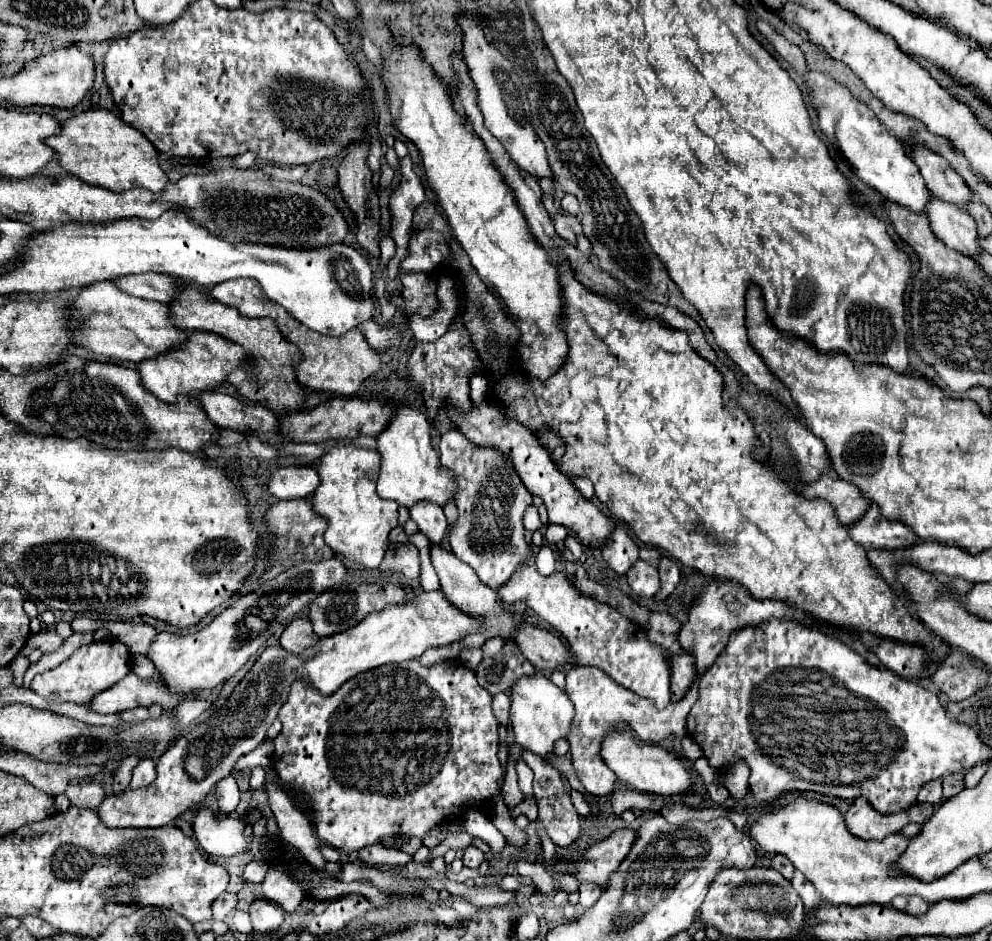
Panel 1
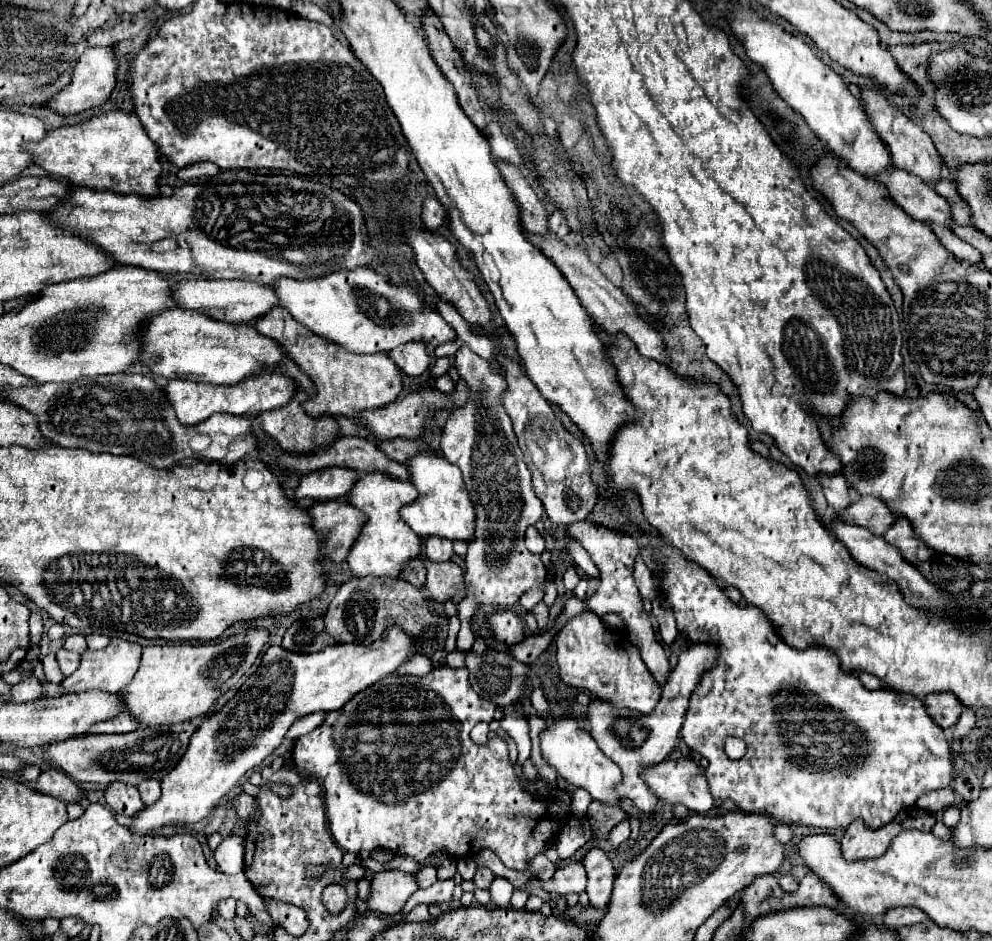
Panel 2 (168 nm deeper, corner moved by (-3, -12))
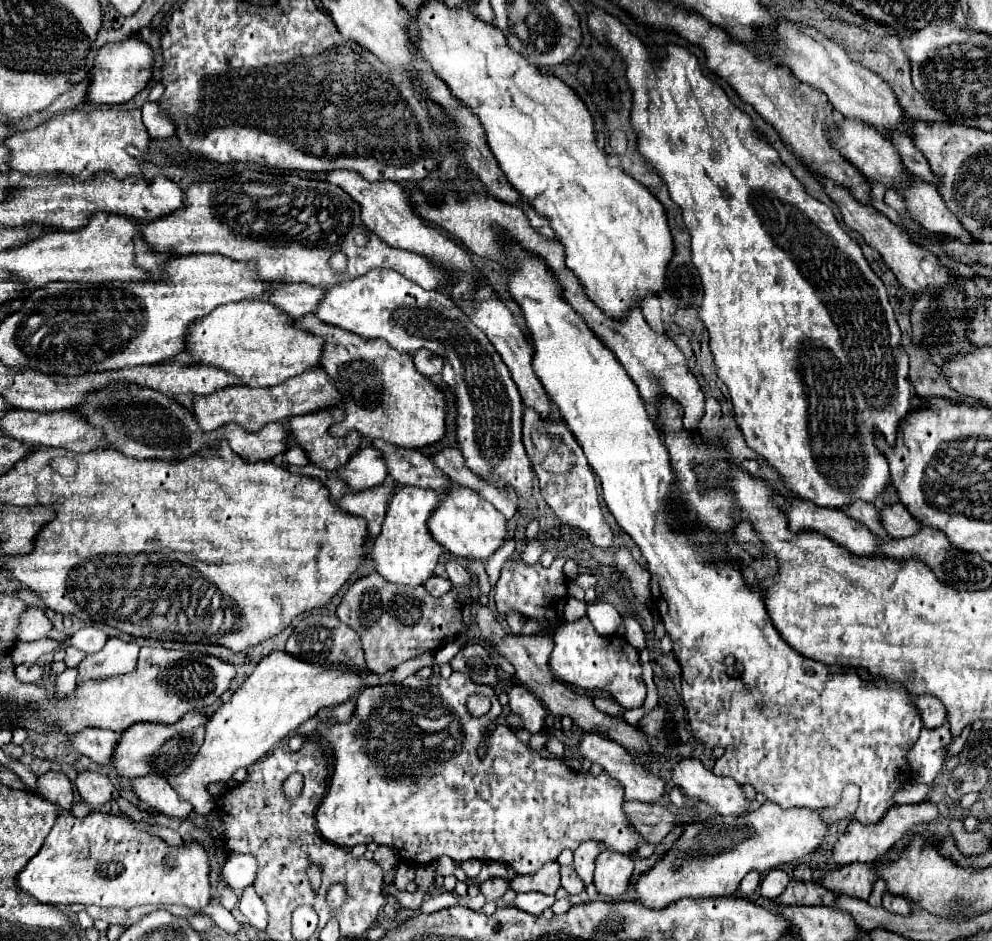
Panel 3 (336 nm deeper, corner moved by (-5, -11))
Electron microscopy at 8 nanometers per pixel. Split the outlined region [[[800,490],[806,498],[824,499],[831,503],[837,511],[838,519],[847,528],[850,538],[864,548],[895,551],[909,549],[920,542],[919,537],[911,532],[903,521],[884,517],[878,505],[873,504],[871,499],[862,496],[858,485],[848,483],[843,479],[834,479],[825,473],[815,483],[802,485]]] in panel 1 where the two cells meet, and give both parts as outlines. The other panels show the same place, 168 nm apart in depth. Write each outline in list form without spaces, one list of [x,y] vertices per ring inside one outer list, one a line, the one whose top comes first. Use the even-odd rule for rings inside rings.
[[[828,473],[821,475],[815,483],[802,485],[800,490],[806,498],[824,499],[831,503],[846,528],[860,521],[873,504],[871,499],[862,496],[858,485],[834,479]]]
[[[871,504],[866,515],[847,531],[855,543],[871,550],[904,550],[920,542],[908,525],[884,517],[876,504]]]

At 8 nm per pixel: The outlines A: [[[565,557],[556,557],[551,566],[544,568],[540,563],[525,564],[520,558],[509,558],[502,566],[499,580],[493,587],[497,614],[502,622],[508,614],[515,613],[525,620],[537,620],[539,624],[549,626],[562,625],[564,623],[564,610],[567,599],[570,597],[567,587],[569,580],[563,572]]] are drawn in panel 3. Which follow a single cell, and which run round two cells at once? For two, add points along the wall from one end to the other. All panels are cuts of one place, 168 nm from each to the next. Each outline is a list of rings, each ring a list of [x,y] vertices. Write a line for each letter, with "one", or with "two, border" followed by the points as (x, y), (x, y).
A: one

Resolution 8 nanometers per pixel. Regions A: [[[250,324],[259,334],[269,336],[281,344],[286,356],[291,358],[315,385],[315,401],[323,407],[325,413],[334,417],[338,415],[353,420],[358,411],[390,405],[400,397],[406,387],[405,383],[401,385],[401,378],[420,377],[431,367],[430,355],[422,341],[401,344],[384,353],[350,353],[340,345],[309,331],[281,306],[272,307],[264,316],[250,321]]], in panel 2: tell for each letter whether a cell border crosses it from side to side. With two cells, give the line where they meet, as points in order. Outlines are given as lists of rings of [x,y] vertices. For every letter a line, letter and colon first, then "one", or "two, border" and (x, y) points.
A: two, border (387, 352), (386, 354), (403, 376)

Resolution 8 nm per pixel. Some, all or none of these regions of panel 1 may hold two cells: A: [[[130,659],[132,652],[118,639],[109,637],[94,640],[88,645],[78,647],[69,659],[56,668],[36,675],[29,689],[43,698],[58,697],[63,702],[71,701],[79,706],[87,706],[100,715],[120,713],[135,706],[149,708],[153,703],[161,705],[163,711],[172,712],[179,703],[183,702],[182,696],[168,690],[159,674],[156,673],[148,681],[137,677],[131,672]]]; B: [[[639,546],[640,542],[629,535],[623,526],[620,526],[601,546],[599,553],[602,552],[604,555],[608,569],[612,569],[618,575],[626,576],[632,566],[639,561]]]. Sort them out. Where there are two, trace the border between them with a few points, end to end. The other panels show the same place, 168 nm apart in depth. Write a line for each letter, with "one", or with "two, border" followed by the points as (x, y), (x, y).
A: two, border (130, 672), (100, 692), (95, 693), (89, 699), (87, 705)
B: one

